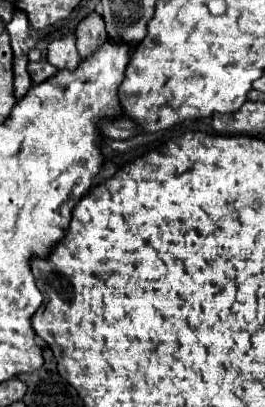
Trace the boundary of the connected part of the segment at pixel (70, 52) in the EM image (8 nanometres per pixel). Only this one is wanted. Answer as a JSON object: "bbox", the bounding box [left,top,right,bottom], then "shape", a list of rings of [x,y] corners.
{"bbox":[47,33,81,71],"shape":[[[69,33],[53,43],[49,43],[49,49],[47,49],[47,61],[57,67],[57,69],[69,69],[69,71],[75,71],[81,63],[81,57],[77,53],[77,47],[75,47],[75,35]]]}

